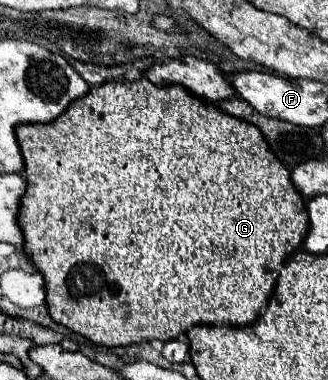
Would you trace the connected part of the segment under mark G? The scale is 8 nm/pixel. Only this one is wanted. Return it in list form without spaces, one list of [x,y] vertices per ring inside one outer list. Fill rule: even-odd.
[[[149,79],[107,81],[71,103],[69,109],[49,125],[19,125],[17,141],[25,157],[27,179],[27,193],[19,211],[19,225],[25,235],[23,249],[45,277],[51,317],[97,345],[117,347],[153,339],[173,341],[195,325],[225,323],[245,327],[257,323],[277,283],[277,275],[271,271],[271,259],[289,259],[303,245],[305,233],[309,233],[305,201],[291,181],[291,171],[269,149],[263,133],[251,123],[221,111],[219,105],[197,99],[197,95],[185,87],[157,87]]]

